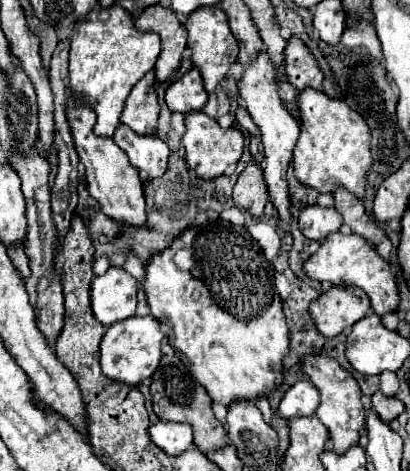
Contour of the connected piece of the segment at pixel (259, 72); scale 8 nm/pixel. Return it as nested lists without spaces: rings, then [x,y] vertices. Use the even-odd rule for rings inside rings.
[[[261,51],[261,57],[257,57],[255,63],[249,63],[245,67],[245,71],[241,73],[237,83],[239,83],[239,95],[245,101],[245,107],[249,109],[253,121],[257,121],[257,127],[261,129],[261,137],[263,137],[263,145],[265,145],[263,177],[265,177],[269,201],[277,209],[279,219],[285,223],[291,223],[293,221],[291,211],[289,211],[291,197],[289,197],[285,173],[289,169],[289,163],[293,157],[293,147],[295,147],[297,137],[299,137],[299,123],[289,115],[283,101],[279,99],[279,85],[277,85],[275,73],[273,73],[273,63],[269,61],[265,51]]]

